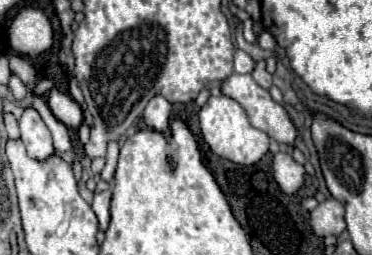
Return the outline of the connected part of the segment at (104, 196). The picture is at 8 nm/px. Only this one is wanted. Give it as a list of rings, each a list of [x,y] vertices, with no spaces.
[[[105,190],[105,192],[99,192],[91,204],[91,208],[99,220],[99,230],[103,230],[103,232],[109,226],[109,198],[111,198],[111,192]]]

